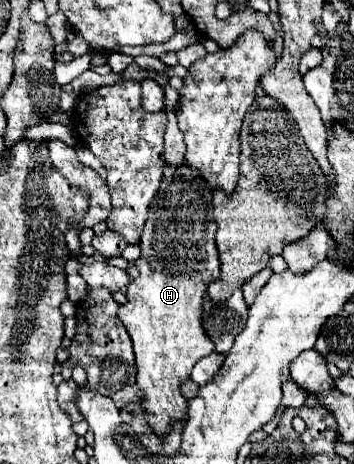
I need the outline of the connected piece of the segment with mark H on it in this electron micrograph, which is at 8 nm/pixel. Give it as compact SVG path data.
M165 167L163 171L163 181L161 181L161 187L157 191L157 195L153 197L151 205L149 205L149 219L145 221L145 229L143 229L143 235L141 235L141 241L139 241L139 247L141 247L141 257L133 263L139 271L139 277L135 277L129 287L127 287L127 303L119 307L117 311L117 317L119 321L127 327L129 335L131 335L131 340L133 344L133 349L135 349L135 365L137 365L137 387L139 391L143 393L143 399L141 399L141 407L145 409L145 419L149 423L149 427L155 431L155 435L159 439L165 439L165 435L171 431L171 425L173 425L173 419L181 419L181 421L187 421L187 403L189 399L183 397L181 393L181 385L185 381L189 381L189 373L193 369L193 365L203 359L207 353L211 353L215 349L213 341L207 337L201 321L201 313L203 313L203 295L207 291L207 285L217 281L221 277L219 273L219 259L217 259L217 245L215 245L215 219L213 219L213 213L211 213L211 189L207 189L205 181L201 177L195 177L195 173L191 173L187 167L181 167L181 169L173 169L173 167Z

